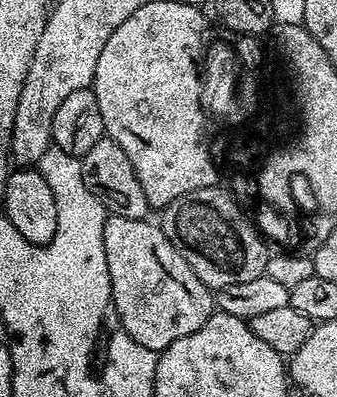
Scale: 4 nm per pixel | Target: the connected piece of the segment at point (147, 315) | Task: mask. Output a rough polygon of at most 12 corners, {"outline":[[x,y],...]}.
{"outline":[[104,224],[113,313],[161,352],[215,313],[161,225]]}

